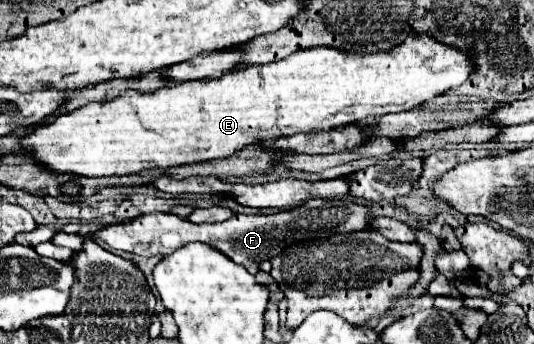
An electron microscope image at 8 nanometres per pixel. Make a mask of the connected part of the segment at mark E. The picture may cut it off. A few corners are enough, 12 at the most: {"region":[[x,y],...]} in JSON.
{"region":[[411,33],[315,47],[41,125],[51,171],[131,175],[419,107],[473,73]]}

